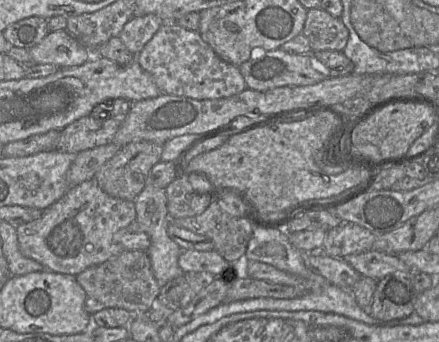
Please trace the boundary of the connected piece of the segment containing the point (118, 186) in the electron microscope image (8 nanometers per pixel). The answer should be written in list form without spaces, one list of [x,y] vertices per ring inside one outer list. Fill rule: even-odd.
[[[138,141],[129,143],[108,160],[94,175],[98,186],[109,196],[135,201],[146,186],[150,170],[161,162],[163,144]]]

